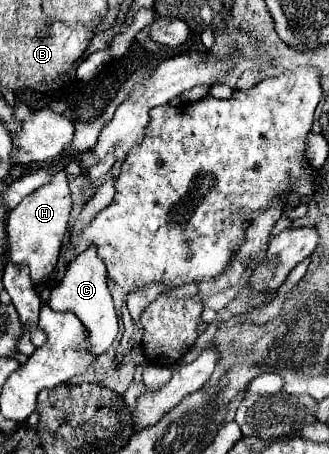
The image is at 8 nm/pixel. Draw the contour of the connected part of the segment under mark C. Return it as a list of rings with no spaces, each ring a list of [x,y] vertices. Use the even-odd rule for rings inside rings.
[[[95,245],[91,249],[85,249],[79,257],[75,257],[63,275],[63,279],[51,289],[51,299],[49,305],[53,311],[73,311],[83,325],[89,331],[89,345],[87,349],[93,355],[105,353],[115,335],[117,335],[117,313],[113,307],[113,299],[107,287],[107,275],[105,275],[105,265],[95,253]]]

